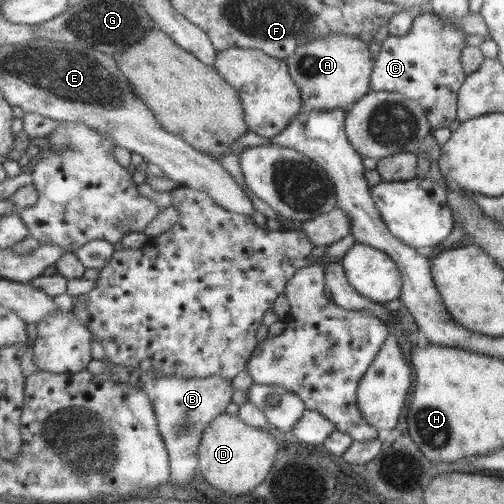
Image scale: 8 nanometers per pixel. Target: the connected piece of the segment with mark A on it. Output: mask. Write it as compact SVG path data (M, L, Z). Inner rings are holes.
M330 32L319 36L313 42L299 44L291 56L284 59L291 80L299 89L302 109L331 111L335 108L348 109L367 91L372 69L371 54L368 46L359 38L346 34Z

